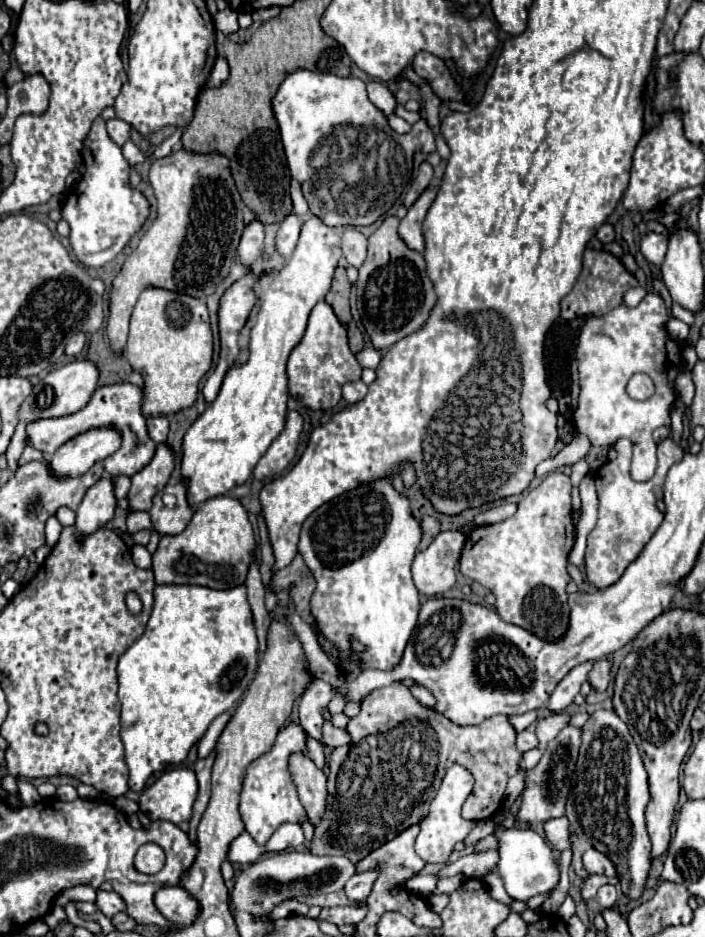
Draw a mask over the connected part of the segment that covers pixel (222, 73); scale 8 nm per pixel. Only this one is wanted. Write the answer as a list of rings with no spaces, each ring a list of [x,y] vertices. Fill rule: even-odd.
[[[219,57],[215,61],[215,65],[211,69],[211,75],[209,75],[209,79],[207,79],[205,85],[207,87],[219,87],[227,77],[229,77],[229,65],[227,65],[227,61],[223,57]]]

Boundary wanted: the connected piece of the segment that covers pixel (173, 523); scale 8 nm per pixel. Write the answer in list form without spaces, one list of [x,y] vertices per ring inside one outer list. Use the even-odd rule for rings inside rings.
[[[185,477],[179,479],[175,485],[167,485],[161,493],[157,493],[155,499],[153,499],[153,507],[149,511],[151,521],[153,521],[153,529],[159,535],[177,535],[177,533],[181,533],[187,527],[187,523],[191,521],[193,513],[195,511],[189,505],[189,499],[187,499],[187,493],[185,493]],[[165,493],[171,493],[175,497],[173,507],[167,507],[163,503]]]

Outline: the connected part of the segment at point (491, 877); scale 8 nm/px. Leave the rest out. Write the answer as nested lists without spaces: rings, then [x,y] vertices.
[[[489,871],[487,877],[483,877],[483,883],[487,885],[489,893],[491,893],[497,901],[511,903],[511,897],[505,893],[505,887],[503,887],[503,881],[501,881],[501,875],[499,875],[497,871]]]

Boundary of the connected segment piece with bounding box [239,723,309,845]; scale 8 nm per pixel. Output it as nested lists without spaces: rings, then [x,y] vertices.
[[[289,723],[287,727],[283,727],[277,733],[277,739],[275,739],[273,747],[269,749],[269,753],[257,757],[257,761],[251,761],[249,769],[245,771],[239,813],[245,823],[245,831],[257,841],[257,845],[265,845],[281,823],[307,821],[305,807],[299,801],[297,787],[293,785],[293,777],[289,773],[289,757],[293,753],[305,753],[305,757],[309,757],[307,733],[297,723]]]

